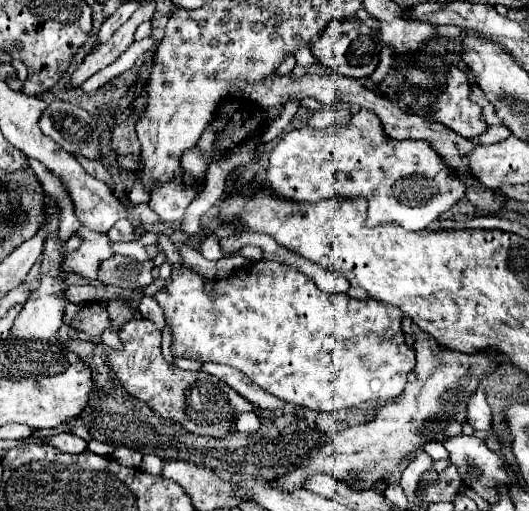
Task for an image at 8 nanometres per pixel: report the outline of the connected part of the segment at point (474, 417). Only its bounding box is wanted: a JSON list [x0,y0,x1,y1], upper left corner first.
[467,389,491,431]

